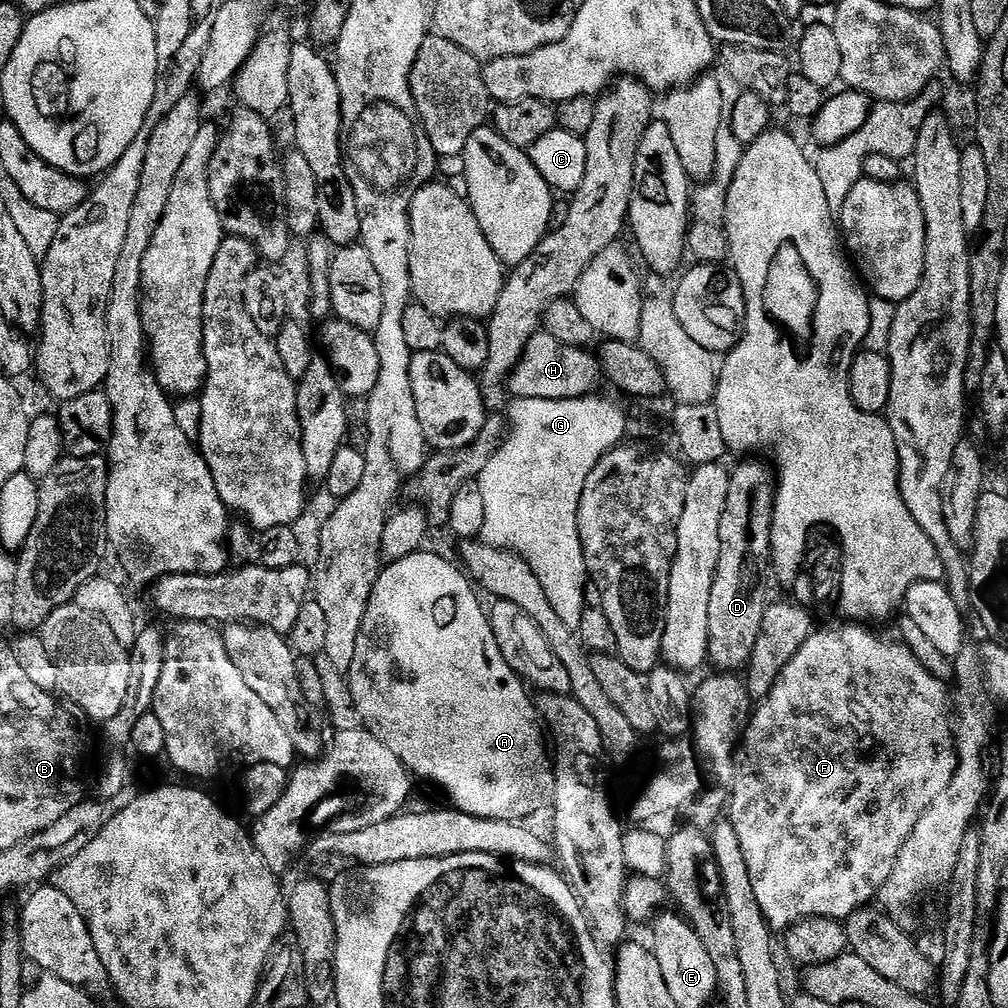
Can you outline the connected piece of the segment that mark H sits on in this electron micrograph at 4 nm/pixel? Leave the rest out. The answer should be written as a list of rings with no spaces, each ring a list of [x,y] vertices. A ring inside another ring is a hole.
[[[538,331],[526,342],[518,366],[509,374],[506,388],[515,399],[550,398],[551,400],[569,400],[582,398],[597,391],[596,383],[601,383],[600,361],[587,348],[575,348],[558,342],[546,331]]]

